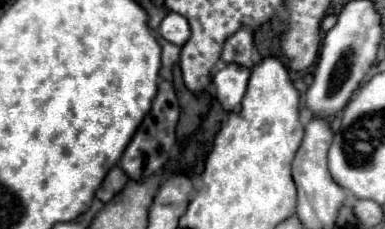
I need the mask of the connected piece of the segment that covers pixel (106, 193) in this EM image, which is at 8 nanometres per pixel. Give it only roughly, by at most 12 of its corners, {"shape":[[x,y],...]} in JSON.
{"shape":[[119,166],[111,168],[97,196],[103,204],[125,188],[127,180]]}

